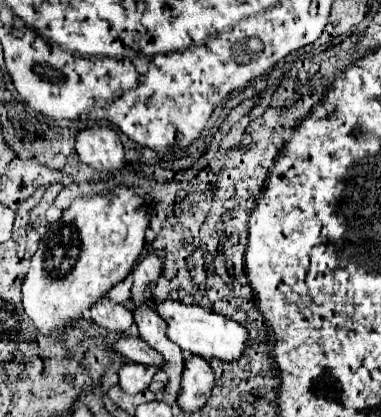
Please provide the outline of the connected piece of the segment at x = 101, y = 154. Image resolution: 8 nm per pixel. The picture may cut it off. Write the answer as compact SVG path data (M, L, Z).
M108 126L82 130L76 138L76 152L84 164L104 174L120 172L126 166L120 136Z

